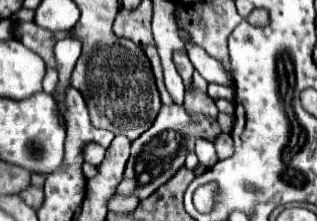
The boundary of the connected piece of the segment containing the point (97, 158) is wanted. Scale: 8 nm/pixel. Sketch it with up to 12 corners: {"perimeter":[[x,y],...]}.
{"perimeter":[[88,144],[84,160],[98,166],[104,160],[106,148],[98,144]]}

